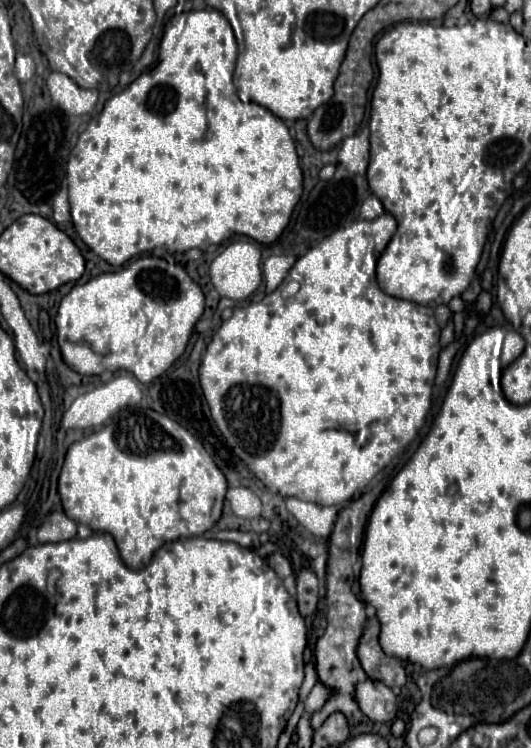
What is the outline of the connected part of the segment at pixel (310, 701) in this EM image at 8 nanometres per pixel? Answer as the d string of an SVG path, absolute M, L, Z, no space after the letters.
M321 681L315 683L315 687L311 689L311 693L309 693L307 701L305 701L305 709L307 709L307 713L315 713L315 711L319 711L319 709L325 705L325 701L327 701L333 693L335 693L335 691L333 691L331 687L323 685Z

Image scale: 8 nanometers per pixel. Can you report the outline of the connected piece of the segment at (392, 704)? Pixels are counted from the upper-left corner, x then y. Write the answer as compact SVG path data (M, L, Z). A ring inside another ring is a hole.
M365 679L363 683L357 683L355 701L373 723L393 721L397 713L395 693L383 683L377 683L375 679Z

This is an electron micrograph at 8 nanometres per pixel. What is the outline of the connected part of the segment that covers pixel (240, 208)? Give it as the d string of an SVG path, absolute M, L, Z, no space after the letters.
M201 9L175 15L166 24L164 35L160 42L160 53L153 69L141 73L125 91L113 95L99 115L95 115L87 129L79 135L77 145L73 147L73 155L69 155L67 163L67 185L69 185L69 203L71 217L77 235L81 241L105 259L111 265L123 265L135 255L153 251L155 247L167 249L171 253L183 253L189 249L207 249L209 245L219 245L233 235L247 235L261 245L273 243L281 231L287 227L293 207L297 205L303 191L303 175L299 167L299 157L295 151L295 143L289 135L287 125L277 119L269 109L261 105L245 105L235 91L231 81L238 56L238 46L229 21L217 9Z

